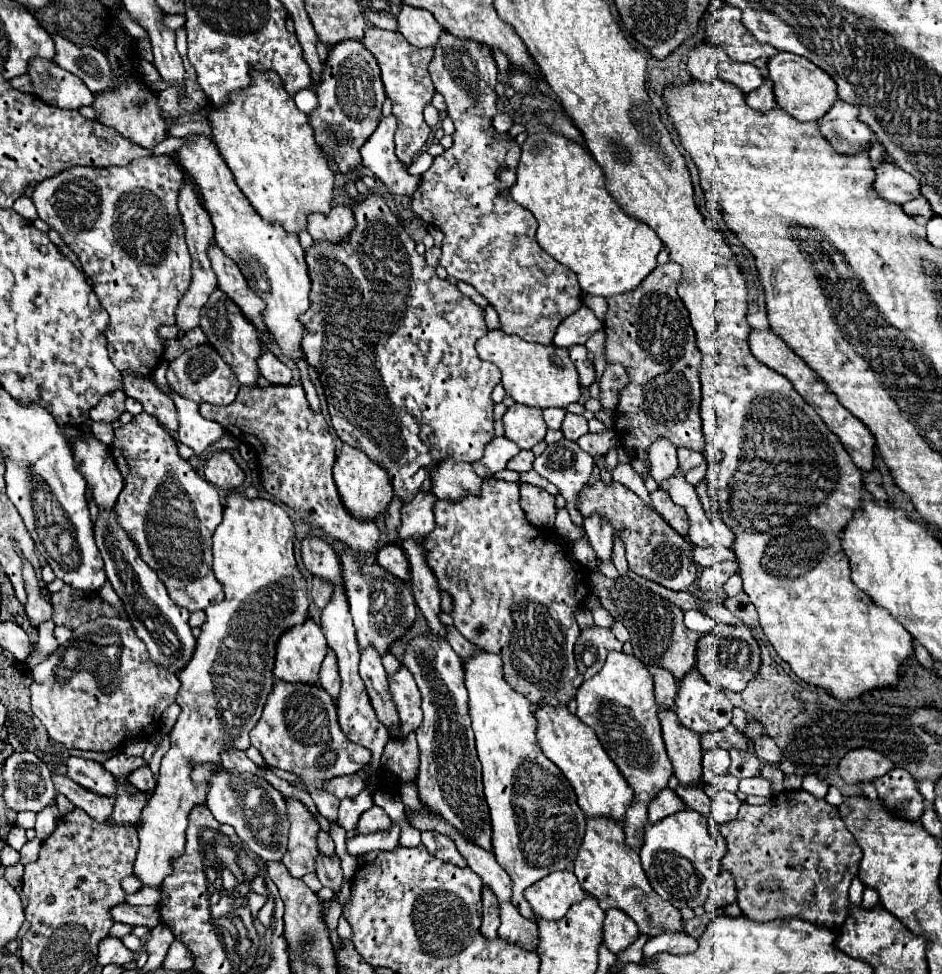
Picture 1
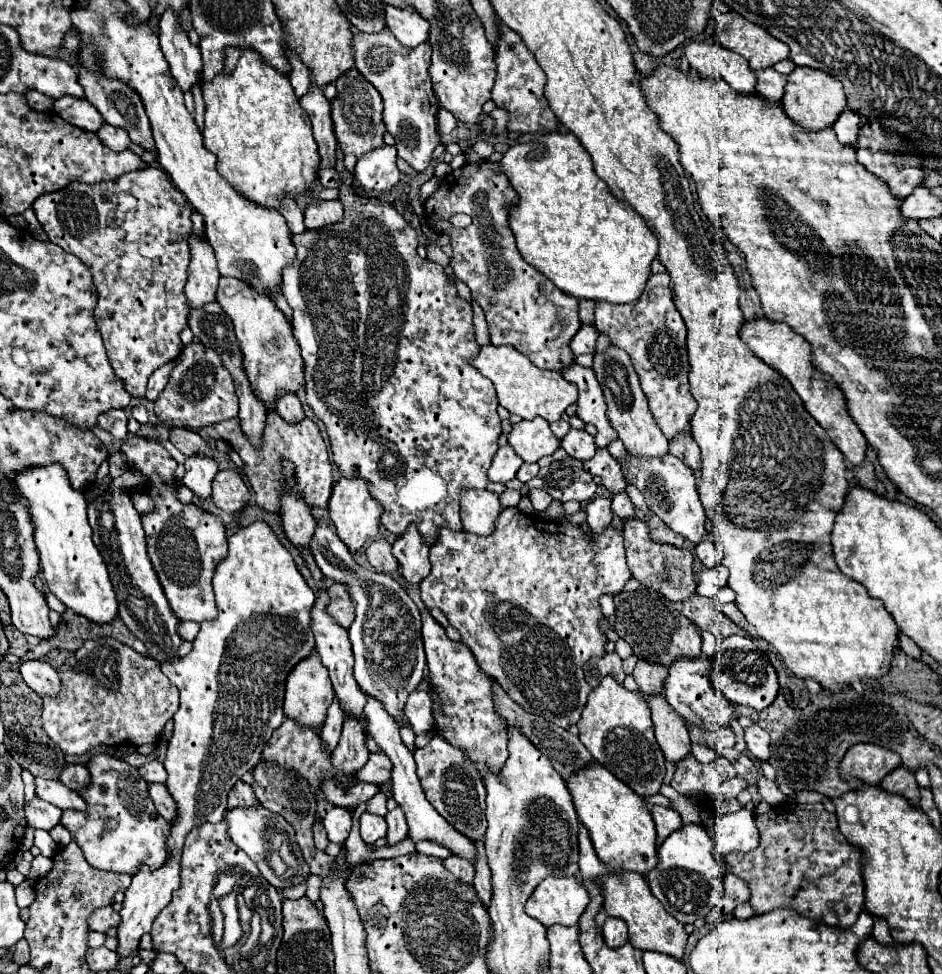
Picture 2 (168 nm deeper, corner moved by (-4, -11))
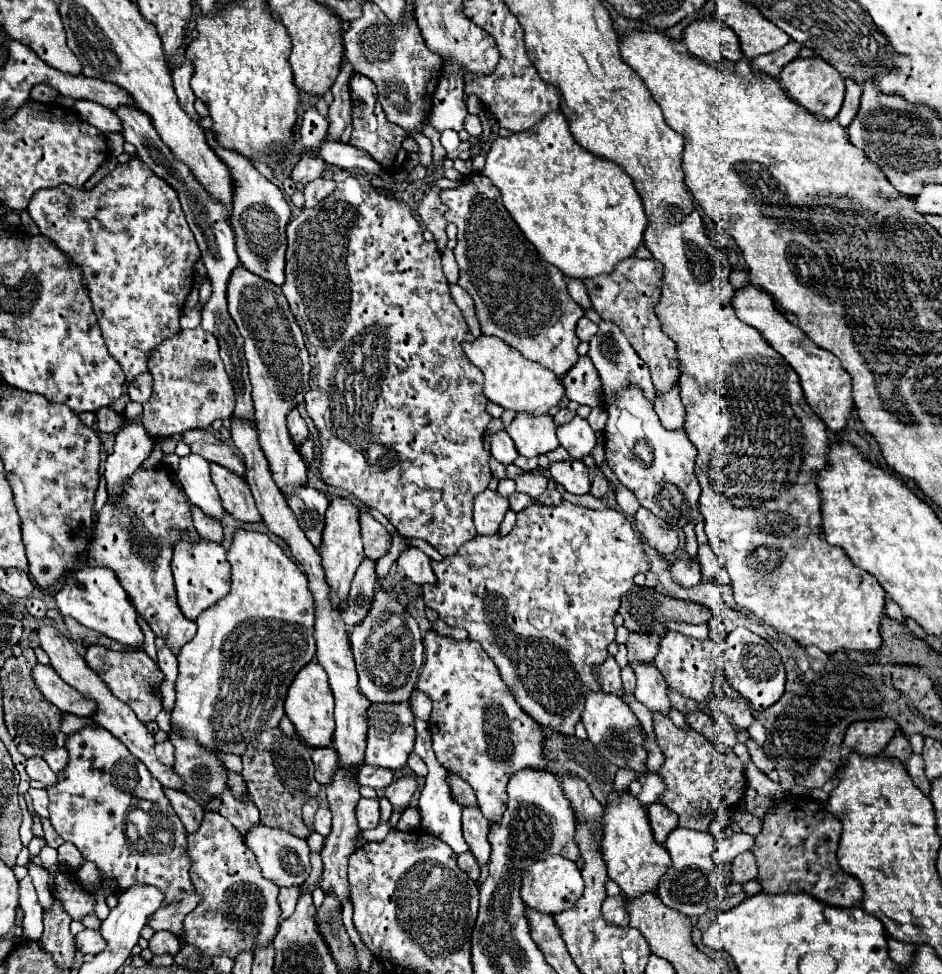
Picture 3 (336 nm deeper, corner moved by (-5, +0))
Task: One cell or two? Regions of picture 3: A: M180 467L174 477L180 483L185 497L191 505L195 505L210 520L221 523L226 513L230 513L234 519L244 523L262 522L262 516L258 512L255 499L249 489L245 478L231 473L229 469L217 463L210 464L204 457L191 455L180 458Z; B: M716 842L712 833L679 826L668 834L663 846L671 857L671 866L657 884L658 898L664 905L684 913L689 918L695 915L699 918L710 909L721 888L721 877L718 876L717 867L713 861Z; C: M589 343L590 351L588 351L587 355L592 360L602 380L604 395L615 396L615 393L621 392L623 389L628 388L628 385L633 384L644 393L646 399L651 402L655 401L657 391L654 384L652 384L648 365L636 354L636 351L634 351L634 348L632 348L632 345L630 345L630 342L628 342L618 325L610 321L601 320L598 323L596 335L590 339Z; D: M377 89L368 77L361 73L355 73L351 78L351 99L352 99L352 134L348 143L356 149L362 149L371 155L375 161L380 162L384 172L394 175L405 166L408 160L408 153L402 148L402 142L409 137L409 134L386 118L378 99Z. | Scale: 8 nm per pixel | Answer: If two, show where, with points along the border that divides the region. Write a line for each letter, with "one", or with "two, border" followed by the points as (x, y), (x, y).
A: two, border (211, 464), (209, 466), (209, 477), (223, 508), (227, 512)
B: one
C: one
D: one

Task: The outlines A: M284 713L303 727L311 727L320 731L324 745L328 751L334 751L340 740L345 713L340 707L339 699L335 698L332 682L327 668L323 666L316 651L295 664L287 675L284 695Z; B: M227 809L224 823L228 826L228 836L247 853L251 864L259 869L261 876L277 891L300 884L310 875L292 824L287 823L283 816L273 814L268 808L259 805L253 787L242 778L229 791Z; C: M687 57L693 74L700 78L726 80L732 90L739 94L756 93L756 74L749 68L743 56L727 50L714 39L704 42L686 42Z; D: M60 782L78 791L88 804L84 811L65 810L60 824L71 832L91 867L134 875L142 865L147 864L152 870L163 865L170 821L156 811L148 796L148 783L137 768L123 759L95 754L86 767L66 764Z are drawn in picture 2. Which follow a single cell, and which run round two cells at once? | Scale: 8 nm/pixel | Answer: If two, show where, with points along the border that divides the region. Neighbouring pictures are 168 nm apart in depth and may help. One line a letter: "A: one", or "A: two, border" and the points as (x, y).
A: two, border (335, 698), (327, 706), (325, 719), (320, 730)
B: two, border (258, 805), (230, 807), (228, 809)
C: one
D: two, border (86, 766), (90, 774), (90, 784), (78, 791)

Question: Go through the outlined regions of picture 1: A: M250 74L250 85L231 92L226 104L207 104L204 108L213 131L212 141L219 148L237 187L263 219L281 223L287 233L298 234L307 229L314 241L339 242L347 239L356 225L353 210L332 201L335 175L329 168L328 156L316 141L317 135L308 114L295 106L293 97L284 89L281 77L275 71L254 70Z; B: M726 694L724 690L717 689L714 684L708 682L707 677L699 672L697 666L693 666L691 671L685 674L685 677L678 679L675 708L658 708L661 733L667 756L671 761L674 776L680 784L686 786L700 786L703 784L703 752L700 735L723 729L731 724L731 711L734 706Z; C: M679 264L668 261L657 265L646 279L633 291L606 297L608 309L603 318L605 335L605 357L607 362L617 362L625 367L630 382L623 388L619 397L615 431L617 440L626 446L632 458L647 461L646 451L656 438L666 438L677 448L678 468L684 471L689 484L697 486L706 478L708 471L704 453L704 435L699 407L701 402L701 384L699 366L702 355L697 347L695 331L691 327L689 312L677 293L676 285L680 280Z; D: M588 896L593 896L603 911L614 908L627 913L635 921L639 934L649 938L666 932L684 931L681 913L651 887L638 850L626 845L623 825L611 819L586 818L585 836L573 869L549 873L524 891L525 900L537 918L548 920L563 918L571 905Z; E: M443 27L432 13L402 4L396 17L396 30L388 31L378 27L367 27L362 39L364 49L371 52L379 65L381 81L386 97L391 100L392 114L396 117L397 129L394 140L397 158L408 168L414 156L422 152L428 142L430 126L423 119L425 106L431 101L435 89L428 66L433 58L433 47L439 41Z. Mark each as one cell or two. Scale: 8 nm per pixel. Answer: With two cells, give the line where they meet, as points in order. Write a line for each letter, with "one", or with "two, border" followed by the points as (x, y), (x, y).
A: two, border (333, 203), (327, 213), (312, 212), (306, 218), (306, 228)
B: two, border (674, 709), (677, 719), (699, 735)
C: two, border (677, 448), (680, 446), (692, 448), (702, 455)
D: two, border (573, 869), (574, 876), (588, 895)
E: two, border (395, 30), (415, 47), (430, 46), (432, 48)

